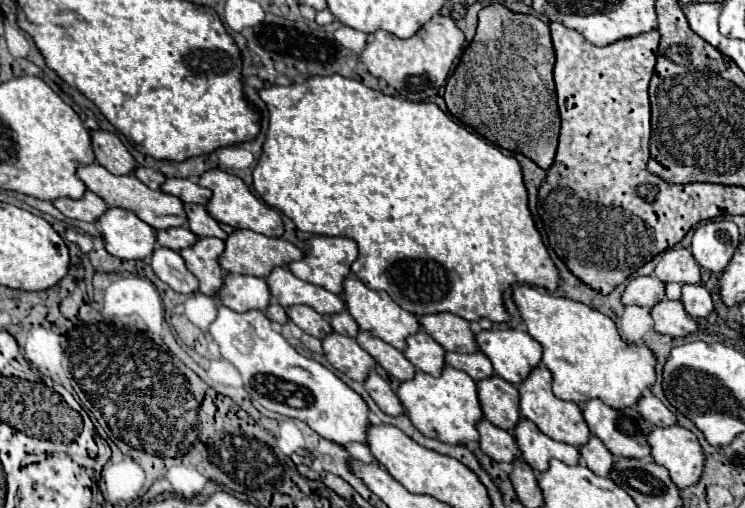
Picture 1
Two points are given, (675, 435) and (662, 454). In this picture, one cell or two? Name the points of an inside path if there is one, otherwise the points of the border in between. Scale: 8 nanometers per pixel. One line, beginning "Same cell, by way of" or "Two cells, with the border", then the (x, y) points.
Same cell, by way of (673, 448)

